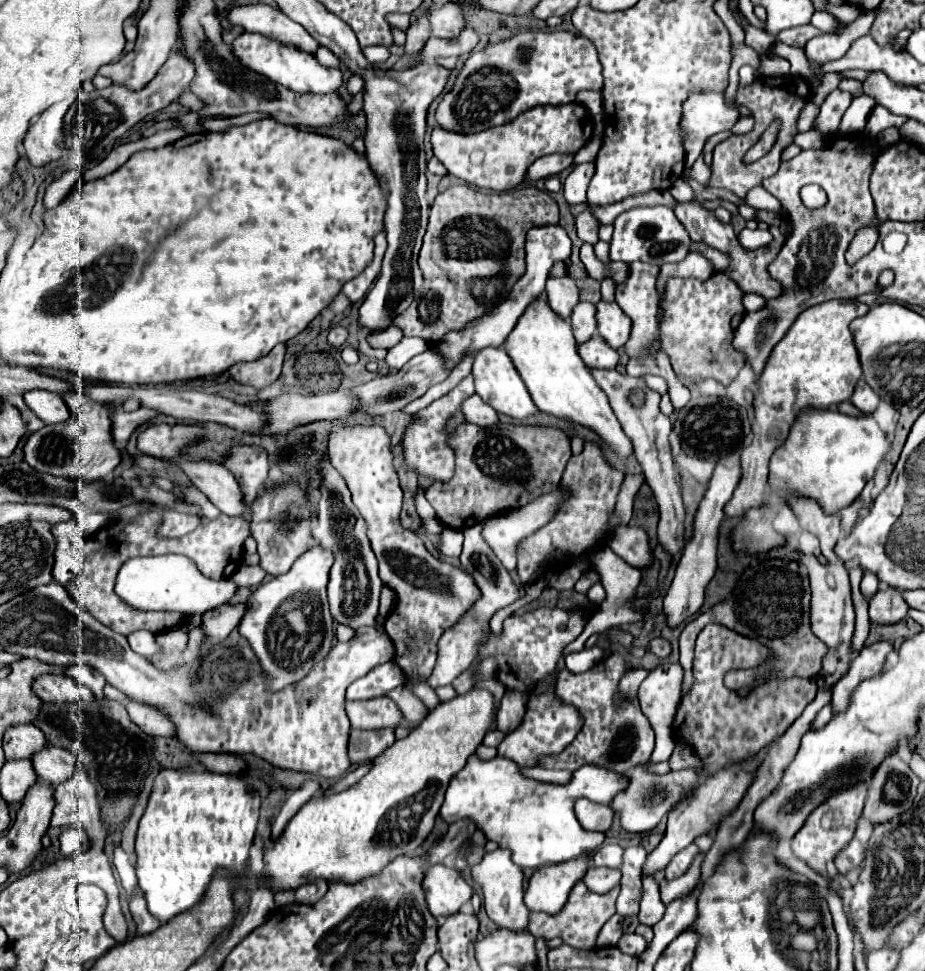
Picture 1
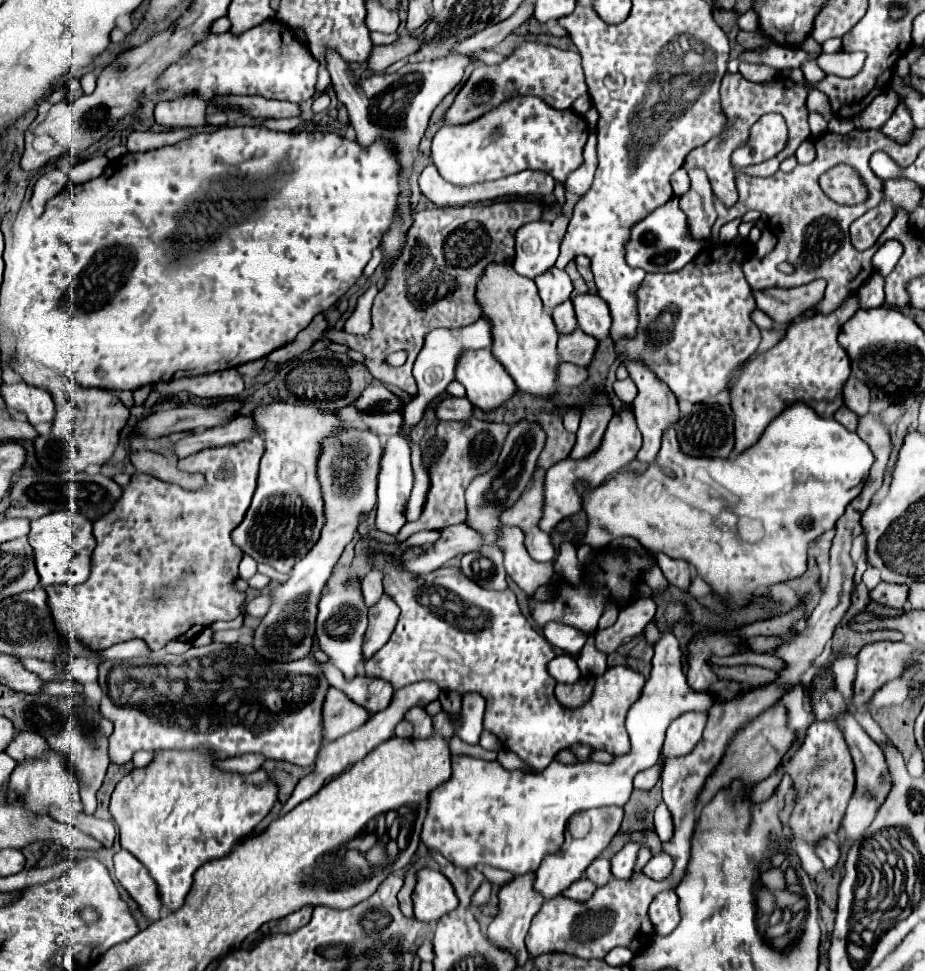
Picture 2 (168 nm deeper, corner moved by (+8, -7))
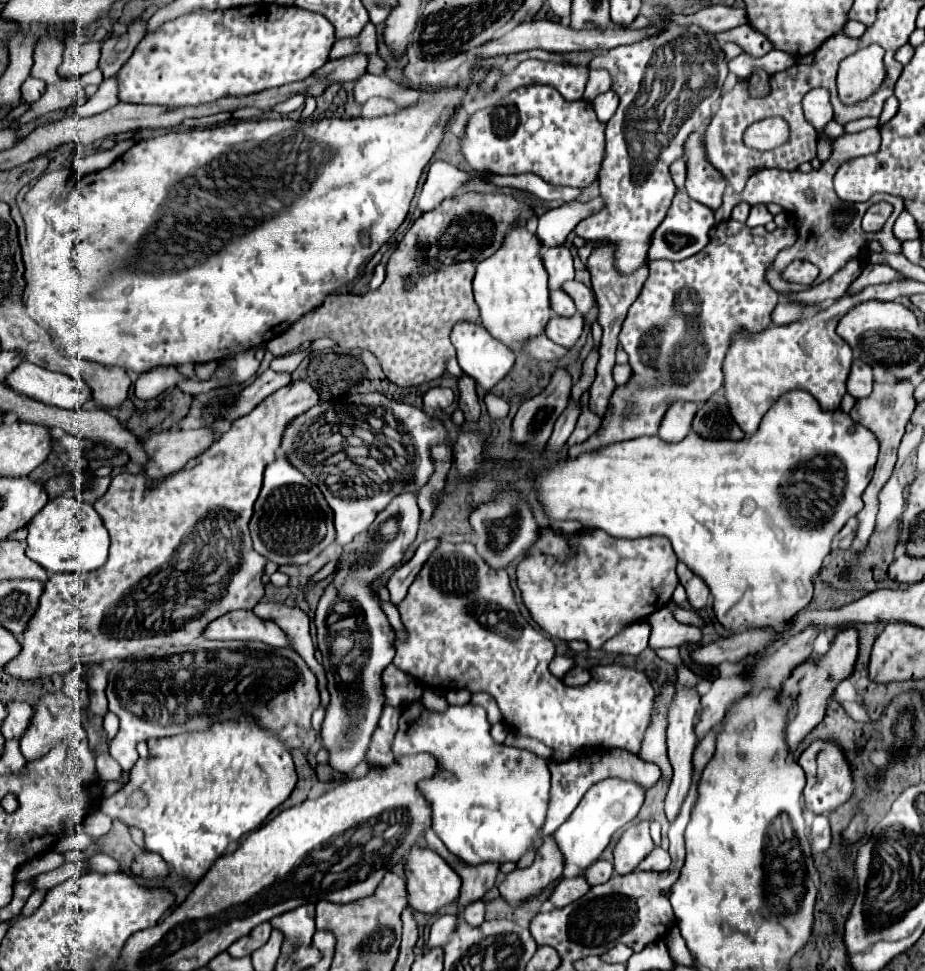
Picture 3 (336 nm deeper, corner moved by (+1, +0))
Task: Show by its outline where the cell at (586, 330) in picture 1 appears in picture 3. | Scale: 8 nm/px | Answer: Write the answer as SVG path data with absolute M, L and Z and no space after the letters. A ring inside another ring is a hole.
M561 289L551 291L551 297L549 297L549 299L551 299L551 309L553 309L557 315L561 315L561 317L571 317L571 315L577 313L573 299L571 299L567 293L563 293Z

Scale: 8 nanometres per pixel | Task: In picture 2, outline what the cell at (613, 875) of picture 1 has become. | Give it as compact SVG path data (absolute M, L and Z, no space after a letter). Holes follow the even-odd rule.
M580 878L580 880L576 880L576 882L564 892L564 896L572 898L572 900L576 900L576 902L584 902L584 900L590 900L590 896L594 894L596 888L598 888L598 886L596 886L592 880Z

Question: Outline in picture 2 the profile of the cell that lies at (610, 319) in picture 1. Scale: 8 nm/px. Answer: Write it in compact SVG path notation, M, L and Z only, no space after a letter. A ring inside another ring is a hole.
M582 294L574 298L574 310L578 318L578 326L592 338L604 340L610 336L612 316L608 304L598 294Z

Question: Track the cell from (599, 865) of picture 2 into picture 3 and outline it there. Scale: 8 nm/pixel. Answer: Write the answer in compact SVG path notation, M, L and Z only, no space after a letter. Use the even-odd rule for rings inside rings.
M603 859L595 861L593 865L589 865L589 867L585 869L585 879L587 879L589 885L605 883L605 881L611 879L611 875L613 875L613 863L603 861Z

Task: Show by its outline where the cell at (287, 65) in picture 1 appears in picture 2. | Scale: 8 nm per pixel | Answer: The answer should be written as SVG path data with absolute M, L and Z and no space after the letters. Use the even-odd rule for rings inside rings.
M266 20L240 36L210 34L206 42L190 48L186 58L182 58L164 76L168 88L162 94L152 92L152 100L174 100L182 92L196 90L204 100L214 94L256 94L274 100L306 102L316 96L320 62L294 40L288 26L278 20Z

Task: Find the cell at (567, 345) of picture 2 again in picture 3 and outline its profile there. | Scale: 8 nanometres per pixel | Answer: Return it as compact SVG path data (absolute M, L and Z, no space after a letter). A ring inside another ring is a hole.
M575 313L573 317L557 317L553 315L549 323L545 325L545 335L555 341L557 345L571 347L583 333L583 317L581 313Z

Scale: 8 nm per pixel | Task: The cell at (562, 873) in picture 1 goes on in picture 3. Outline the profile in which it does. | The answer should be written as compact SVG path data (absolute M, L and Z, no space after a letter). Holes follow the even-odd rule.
M609 777L593 785L577 805L575 813L565 821L565 825L561 825L553 833L561 853L565 855L565 863L575 863L581 869L587 869L593 861L597 861L597 857L609 845L611 835L637 817L643 799L645 799L645 789L639 783L621 777Z

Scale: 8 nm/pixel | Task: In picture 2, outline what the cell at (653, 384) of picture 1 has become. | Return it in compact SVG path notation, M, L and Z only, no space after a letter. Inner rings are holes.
M626 378L626 380L622 380L622 382L616 380L614 392L616 392L616 396L618 396L622 402L626 402L626 404L630 404L630 402L636 398L636 394L638 394L636 384L634 384L630 378Z

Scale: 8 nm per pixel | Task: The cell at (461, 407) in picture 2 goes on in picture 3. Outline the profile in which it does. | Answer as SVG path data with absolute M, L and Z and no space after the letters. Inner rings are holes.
M431 387L423 395L423 407L425 409L445 409L455 401L455 393L447 387Z

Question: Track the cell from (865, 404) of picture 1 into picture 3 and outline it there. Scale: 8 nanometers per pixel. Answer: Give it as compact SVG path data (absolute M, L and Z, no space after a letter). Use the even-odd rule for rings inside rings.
M855 359L851 365L851 373L847 379L847 393L851 393L855 399L867 397L873 387L873 371L867 363L861 359Z

